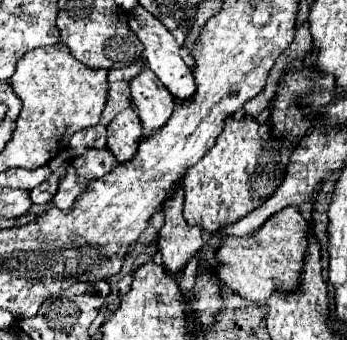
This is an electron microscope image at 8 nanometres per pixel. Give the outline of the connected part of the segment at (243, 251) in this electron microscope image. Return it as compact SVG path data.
M287 207L271 215L255 231L255 235L223 235L225 239L221 247L215 251L215 257L219 261L215 275L229 289L253 303L265 303L275 289L281 293L293 291L299 285L299 271L303 265L303 255L307 251L307 231L309 221L303 217L299 207Z

